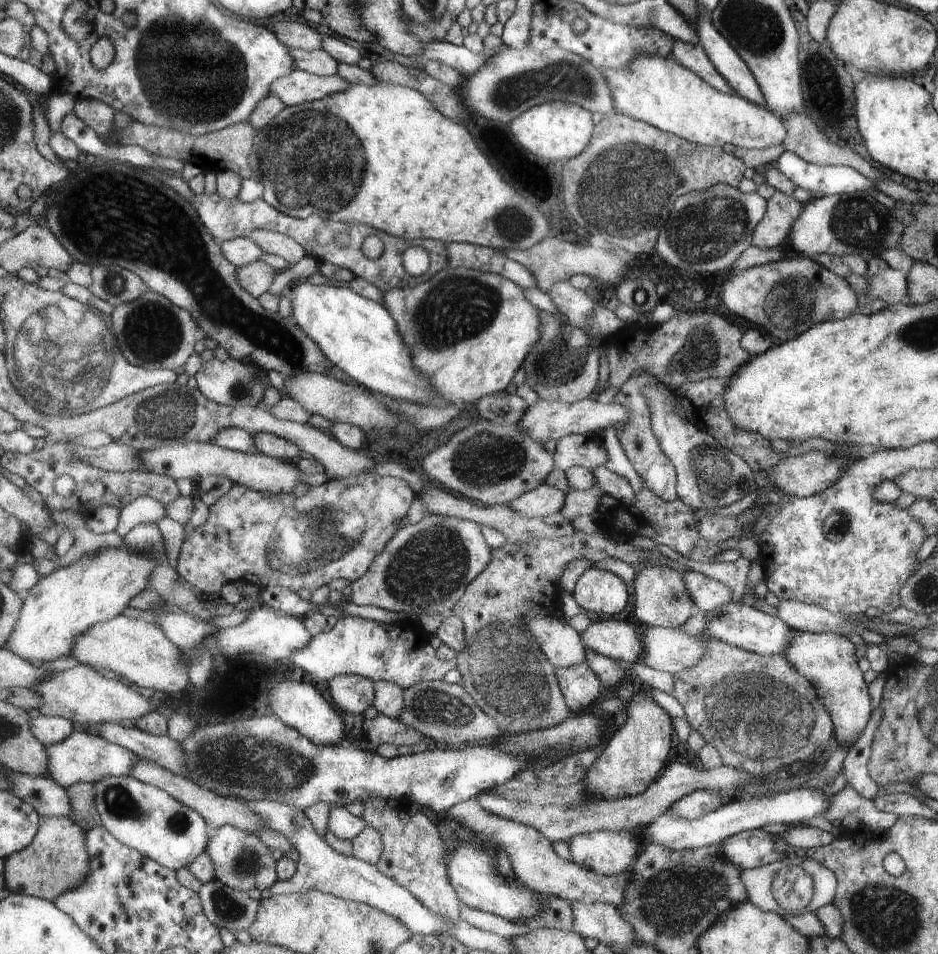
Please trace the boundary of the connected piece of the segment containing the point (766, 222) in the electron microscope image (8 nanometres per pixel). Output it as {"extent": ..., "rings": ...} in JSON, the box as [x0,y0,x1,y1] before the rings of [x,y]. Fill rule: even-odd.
{"extent":[751,191,805,249],"rings":[[[775,191],[766,202],[764,217],[752,232],[751,244],[760,249],[782,246],[788,238],[792,222],[800,216],[805,205],[792,195],[779,191]]]}

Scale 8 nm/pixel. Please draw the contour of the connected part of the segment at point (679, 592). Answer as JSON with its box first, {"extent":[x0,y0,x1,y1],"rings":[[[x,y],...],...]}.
{"extent":[633,565,697,629],"rings":[[[661,565],[645,566],[635,572],[633,579],[635,610],[633,610],[633,616],[647,626],[666,629],[679,628],[689,616],[694,615],[697,611],[682,578],[683,574],[680,571]]]}

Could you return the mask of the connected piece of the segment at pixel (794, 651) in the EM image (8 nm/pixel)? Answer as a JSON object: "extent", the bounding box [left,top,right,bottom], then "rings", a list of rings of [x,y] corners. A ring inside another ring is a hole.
{"extent":[782,631,871,746],"rings":[[[795,631],[794,637],[788,642],[788,647],[782,654],[792,666],[803,675],[814,688],[824,703],[824,709],[831,714],[833,736],[838,746],[853,743],[868,724],[871,712],[871,699],[868,695],[868,685],[861,677],[861,670],[853,654],[855,647],[845,635],[834,632],[808,633]]]}

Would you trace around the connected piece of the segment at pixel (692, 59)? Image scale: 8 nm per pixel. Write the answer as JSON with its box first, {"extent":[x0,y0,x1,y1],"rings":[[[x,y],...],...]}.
{"extent":[671,39,734,94],"rings":[[[673,39],[671,57],[681,66],[687,67],[697,76],[704,79],[715,90],[727,94],[734,93],[729,84],[726,83],[726,80],[715,70],[715,67],[711,64],[699,44],[694,45],[679,39]]]}

